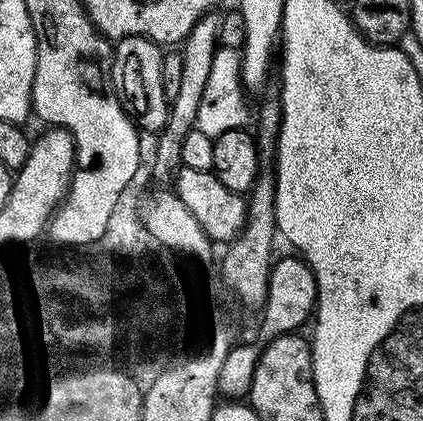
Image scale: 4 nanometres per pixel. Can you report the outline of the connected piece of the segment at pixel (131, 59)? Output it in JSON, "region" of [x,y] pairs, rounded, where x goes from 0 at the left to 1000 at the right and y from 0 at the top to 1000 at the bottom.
{"region":[[[305,86],[267,107],[262,195],[281,242],[338,316],[376,316],[392,302],[402,252],[381,176],[385,116],[338,86]]]}

